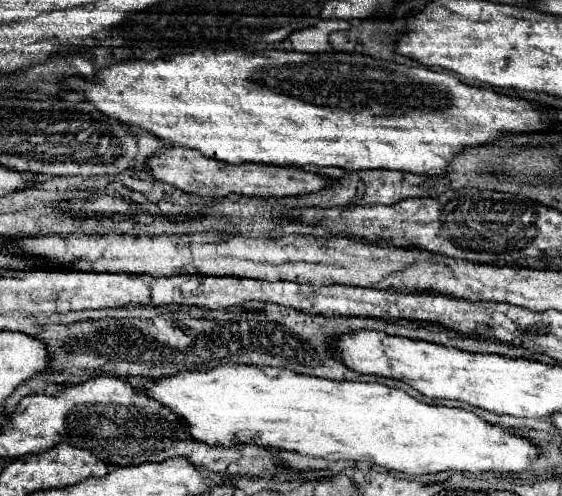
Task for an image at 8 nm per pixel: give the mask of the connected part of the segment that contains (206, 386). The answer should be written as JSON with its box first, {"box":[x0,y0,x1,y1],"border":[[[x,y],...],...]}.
{"box":[145,364,541,476],"border":[[[225,364],[207,372],[181,372],[171,378],[159,378],[147,384],[145,390],[151,398],[171,408],[187,424],[187,432],[205,444],[259,444],[277,450],[295,450],[299,454],[325,458],[325,460],[369,460],[387,470],[399,470],[411,476],[437,474],[437,472],[525,472],[541,456],[537,444],[523,434],[505,430],[485,422],[483,418],[463,408],[435,406],[419,402],[399,388],[379,382],[335,382],[291,370],[259,368],[243,364]]]}

